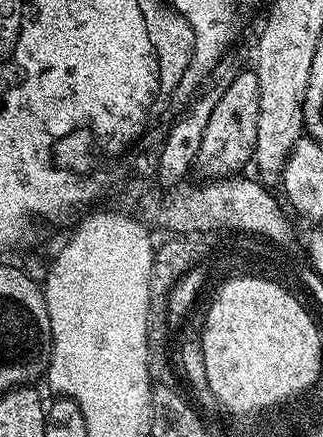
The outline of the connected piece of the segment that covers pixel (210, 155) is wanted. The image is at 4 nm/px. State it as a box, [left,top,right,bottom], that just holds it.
[196,71,259,178]

